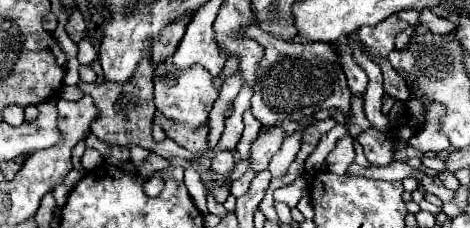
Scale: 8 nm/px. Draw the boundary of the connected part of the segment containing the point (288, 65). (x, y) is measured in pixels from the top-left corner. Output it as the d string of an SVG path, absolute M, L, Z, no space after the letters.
M248 25L248 33L244 37L252 37L258 45L264 47L264 57L260 61L260 73L256 73L256 89L252 95L252 113L264 125L276 125L286 119L300 121L302 117L314 115L318 109L340 109L346 117L350 115L350 89L346 85L346 77L340 69L338 57L328 43L290 43L282 41L270 33L264 33L260 27Z

